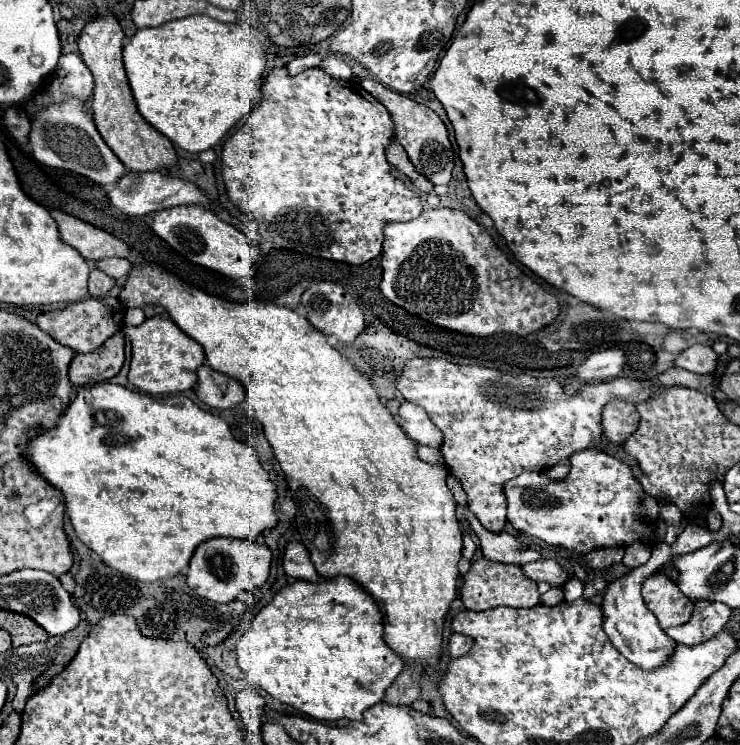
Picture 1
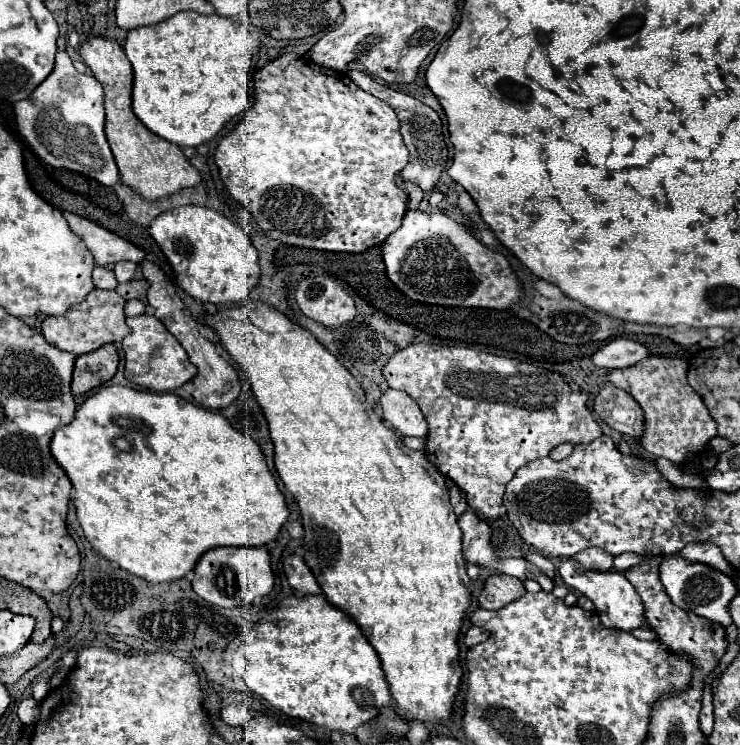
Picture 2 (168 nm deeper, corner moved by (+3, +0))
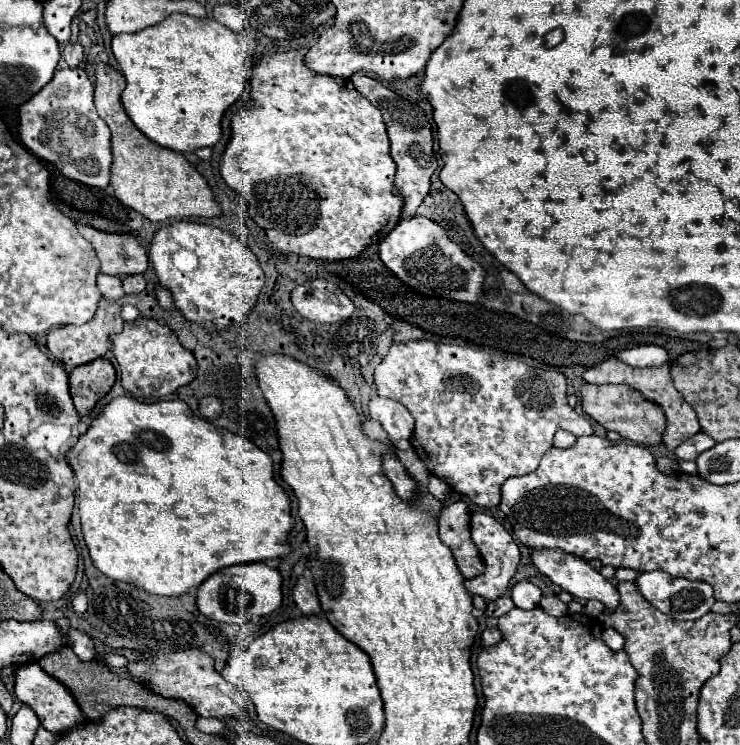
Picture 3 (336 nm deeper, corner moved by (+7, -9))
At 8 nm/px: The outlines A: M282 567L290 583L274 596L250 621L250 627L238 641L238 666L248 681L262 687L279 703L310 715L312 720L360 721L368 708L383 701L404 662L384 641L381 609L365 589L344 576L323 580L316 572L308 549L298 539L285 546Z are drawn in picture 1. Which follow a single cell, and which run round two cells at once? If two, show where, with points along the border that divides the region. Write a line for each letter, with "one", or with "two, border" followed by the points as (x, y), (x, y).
A: two, border (322, 579), (318, 582), (308, 582), (299, 579), (290, 581)

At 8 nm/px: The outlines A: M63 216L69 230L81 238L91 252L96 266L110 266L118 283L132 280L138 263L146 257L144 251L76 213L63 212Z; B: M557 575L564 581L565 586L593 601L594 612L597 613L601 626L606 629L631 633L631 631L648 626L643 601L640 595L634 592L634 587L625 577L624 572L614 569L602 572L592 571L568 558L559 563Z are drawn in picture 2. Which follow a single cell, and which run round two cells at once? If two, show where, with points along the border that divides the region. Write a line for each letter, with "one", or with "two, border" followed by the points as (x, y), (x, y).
A: two, border (137, 264), (129, 260), (119, 260), (110, 266)
B: one

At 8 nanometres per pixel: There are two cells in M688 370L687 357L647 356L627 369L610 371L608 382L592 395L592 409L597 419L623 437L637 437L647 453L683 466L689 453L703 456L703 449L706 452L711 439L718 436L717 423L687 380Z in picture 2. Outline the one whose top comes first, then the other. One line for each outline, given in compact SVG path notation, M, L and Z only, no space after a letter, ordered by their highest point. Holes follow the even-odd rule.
M647 356L627 369L608 373L608 382L631 395L643 411L644 429L638 436L639 445L647 453L657 458L664 457L674 466L686 464L689 453L703 456L703 449L706 452L711 439L718 436L717 423L687 380L688 370L687 357Z
M604 383L599 391L592 395L592 409L596 413L597 419L604 421L611 429L621 433L625 438L632 438L640 436L644 429L644 414L639 407L639 403L623 389L615 387L613 383Z

